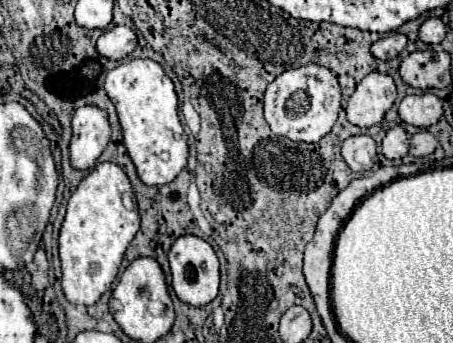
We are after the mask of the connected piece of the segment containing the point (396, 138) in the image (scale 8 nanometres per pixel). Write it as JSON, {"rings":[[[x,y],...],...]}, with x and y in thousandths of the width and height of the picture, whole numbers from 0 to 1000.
{"rings":[[[885,367],[863,373],[850,391],[850,402],[845,402],[841,437],[845,437],[845,455],[859,461],[859,466],[890,461],[898,449],[898,437],[903,437],[903,397],[898,397],[898,385]]]}

